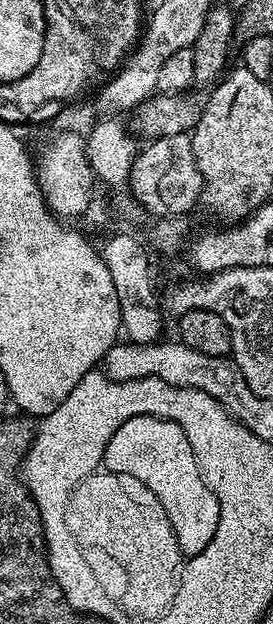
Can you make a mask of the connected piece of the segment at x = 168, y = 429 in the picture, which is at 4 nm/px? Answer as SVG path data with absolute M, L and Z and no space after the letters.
M152 415L130 418L110 438L103 464L110 474L131 476L153 492L169 517L184 556L197 557L208 547L217 531L220 503L201 477L192 446L179 425Z

